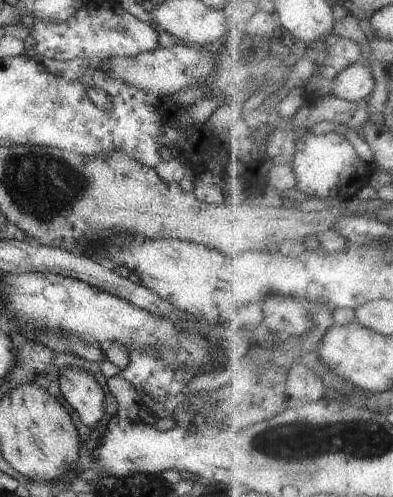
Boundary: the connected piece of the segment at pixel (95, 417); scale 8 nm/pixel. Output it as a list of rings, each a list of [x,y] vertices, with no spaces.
[[[68,366],[60,374],[60,390],[66,402],[87,426],[95,426],[104,416],[105,392],[94,375],[80,367]]]

